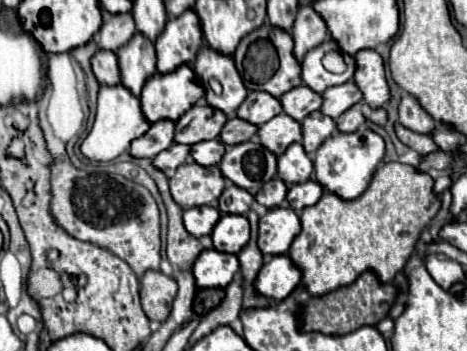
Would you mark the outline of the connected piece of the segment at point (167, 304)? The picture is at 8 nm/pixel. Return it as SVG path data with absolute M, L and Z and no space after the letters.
M148 270L148 274L144 274L140 282L140 298L146 316L150 320L164 322L170 316L176 292L178 292L178 284L174 278L158 270Z

